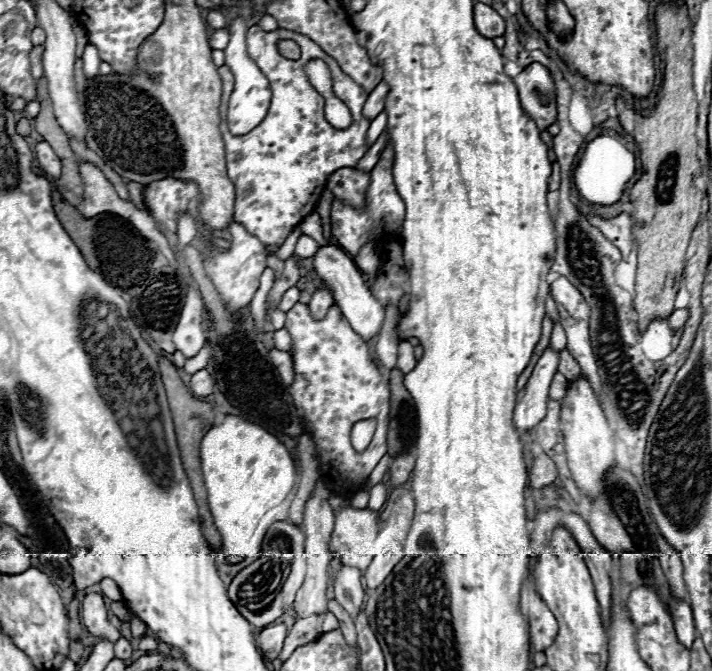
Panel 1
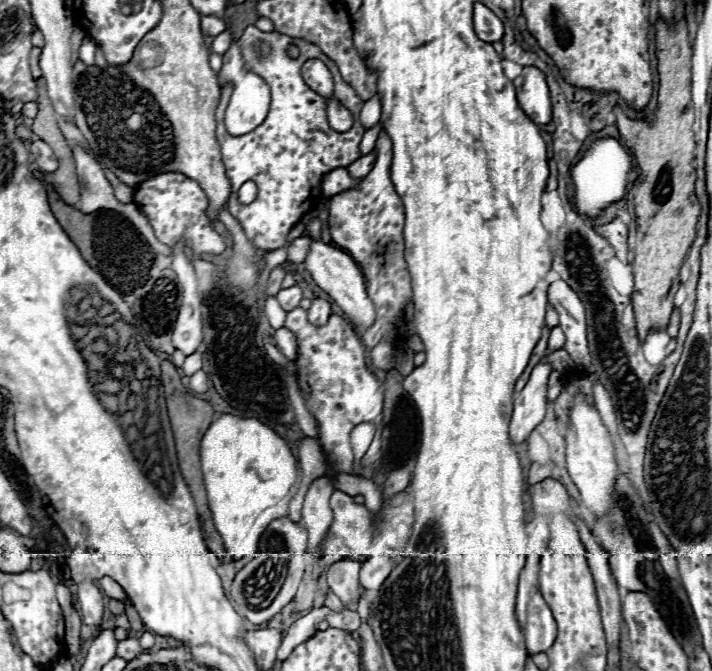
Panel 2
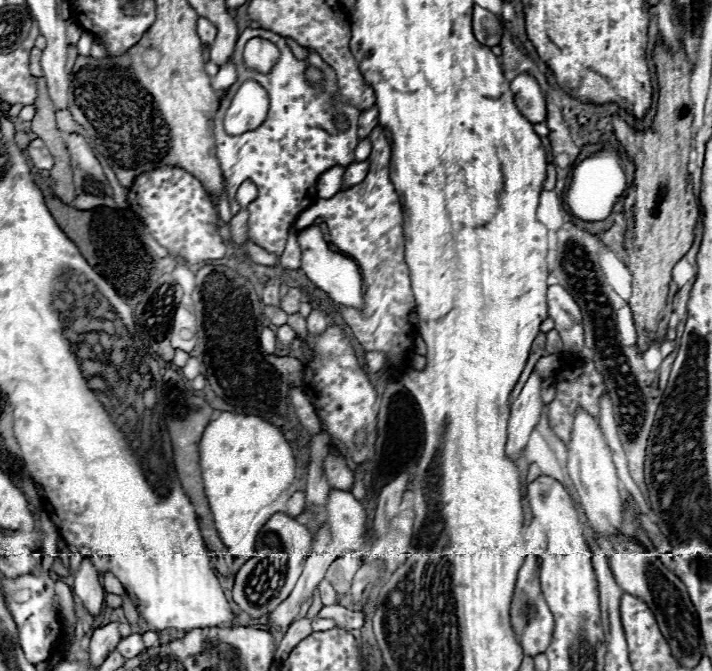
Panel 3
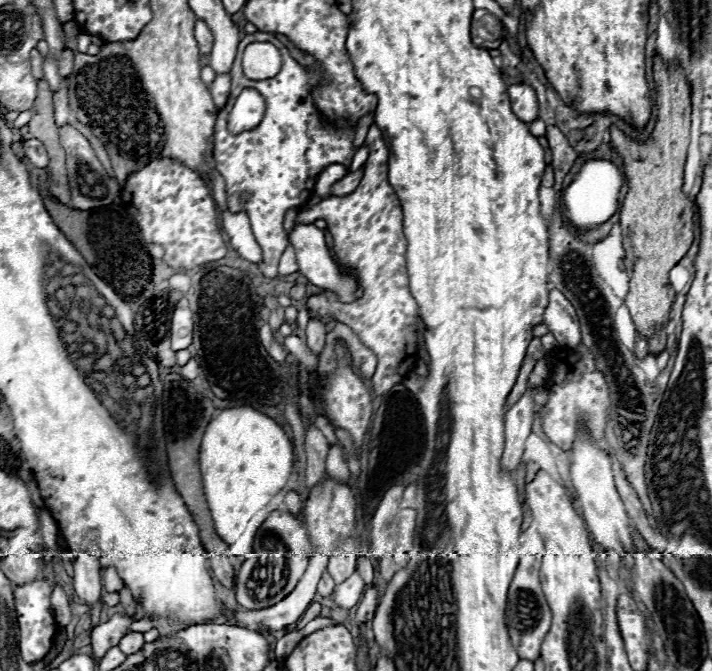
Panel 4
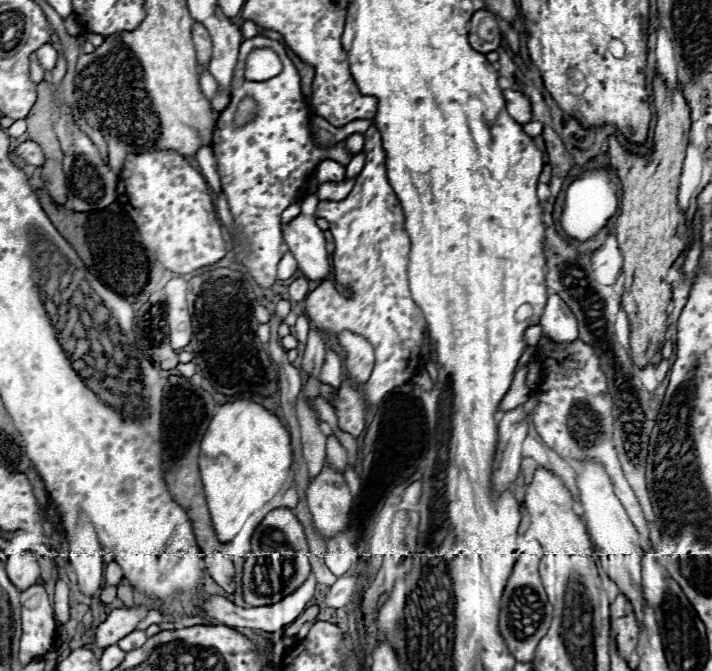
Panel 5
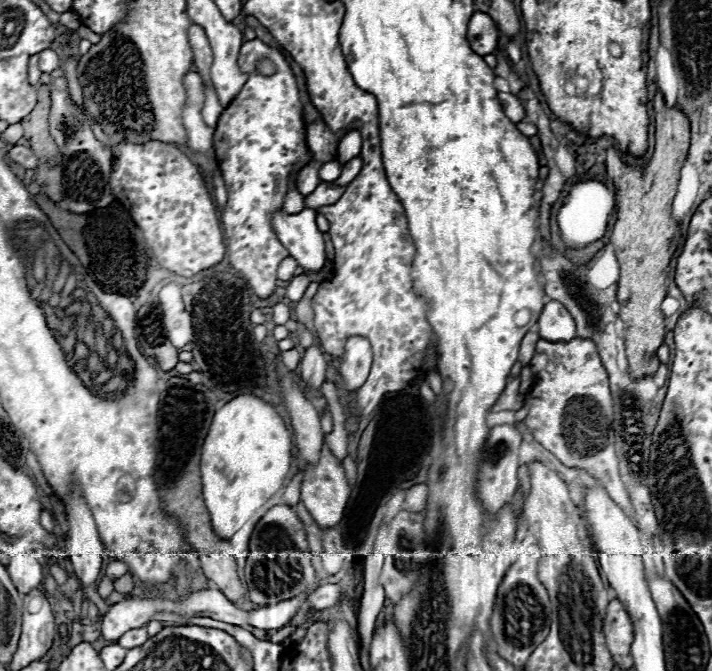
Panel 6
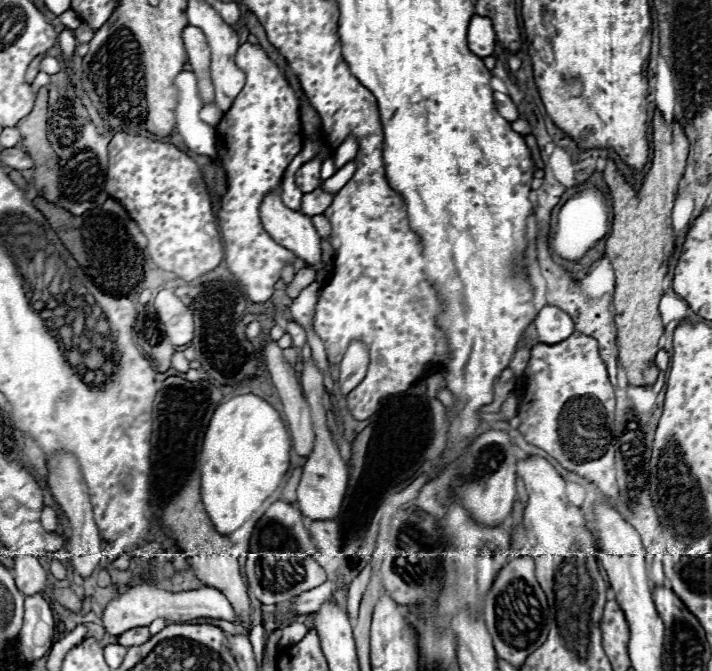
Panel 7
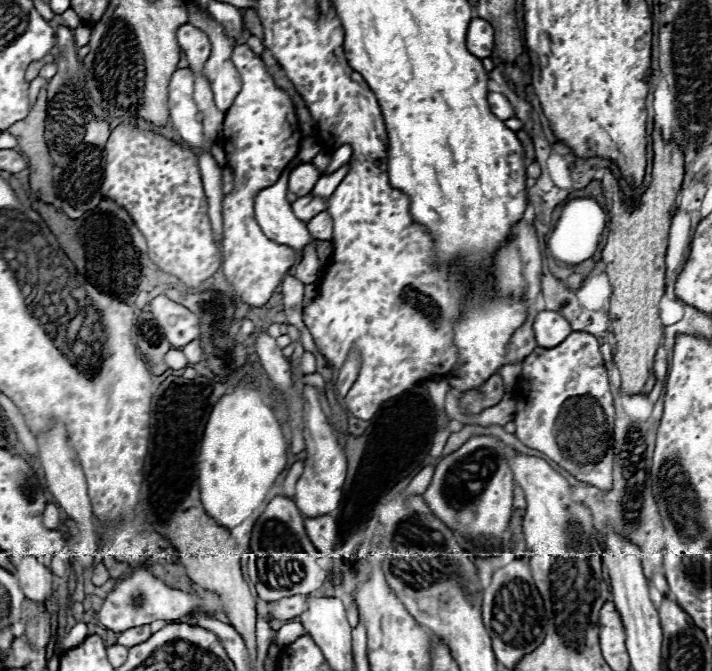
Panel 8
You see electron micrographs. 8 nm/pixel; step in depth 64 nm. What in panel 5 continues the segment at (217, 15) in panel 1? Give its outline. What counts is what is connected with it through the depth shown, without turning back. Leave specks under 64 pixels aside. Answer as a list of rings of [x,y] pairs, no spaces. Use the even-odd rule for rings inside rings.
[[[198,22],[192,26],[192,40],[194,40],[194,46],[196,46],[198,64],[208,66],[208,62],[212,58],[212,42],[210,42],[210,36],[208,36],[206,28]]]

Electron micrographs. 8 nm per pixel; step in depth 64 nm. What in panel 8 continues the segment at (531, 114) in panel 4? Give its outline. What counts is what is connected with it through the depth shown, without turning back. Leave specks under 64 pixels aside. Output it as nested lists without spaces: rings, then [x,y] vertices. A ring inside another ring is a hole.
[[[490,92],[488,94],[488,104],[490,104],[490,110],[496,114],[496,118],[500,118],[500,120],[508,120],[508,118],[514,116],[514,110],[512,110],[510,102],[500,92]]]

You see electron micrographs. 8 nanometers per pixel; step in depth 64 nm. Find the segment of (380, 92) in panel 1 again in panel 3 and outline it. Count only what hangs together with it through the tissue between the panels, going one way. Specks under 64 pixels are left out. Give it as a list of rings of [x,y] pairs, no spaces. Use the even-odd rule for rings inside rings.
[[[372,106],[370,110],[364,110],[364,112],[360,114],[360,120],[358,120],[358,138],[364,140],[364,138],[372,132],[372,128],[374,128],[376,124],[378,124],[378,108]]]

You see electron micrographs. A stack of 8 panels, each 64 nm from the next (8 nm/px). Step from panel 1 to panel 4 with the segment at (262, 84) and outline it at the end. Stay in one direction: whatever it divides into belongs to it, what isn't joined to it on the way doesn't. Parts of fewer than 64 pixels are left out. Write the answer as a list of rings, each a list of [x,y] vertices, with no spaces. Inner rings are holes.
[[[228,73],[217,75],[214,84],[211,86],[213,100],[218,110],[220,110],[227,101],[230,85],[231,75]],[[246,88],[238,100],[242,100],[242,130],[250,130],[264,116],[264,100],[252,88]]]

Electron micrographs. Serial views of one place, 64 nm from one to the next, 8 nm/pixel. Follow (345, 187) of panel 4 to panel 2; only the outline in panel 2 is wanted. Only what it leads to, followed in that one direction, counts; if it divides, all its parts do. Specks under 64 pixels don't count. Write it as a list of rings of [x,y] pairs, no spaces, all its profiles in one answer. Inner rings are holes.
[[[370,152],[370,154],[366,154],[366,156],[362,156],[362,158],[358,158],[356,162],[352,162],[346,170],[348,170],[348,174],[352,176],[352,178],[356,178],[356,180],[362,180],[370,170],[372,170],[372,164],[374,164],[374,152]]]

